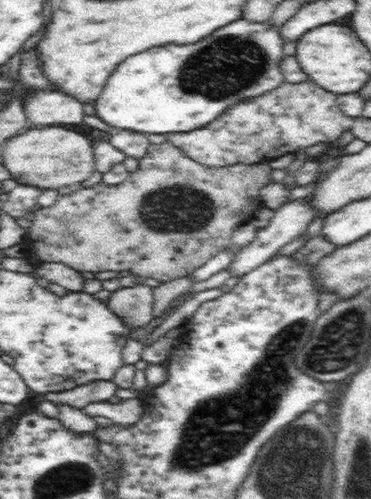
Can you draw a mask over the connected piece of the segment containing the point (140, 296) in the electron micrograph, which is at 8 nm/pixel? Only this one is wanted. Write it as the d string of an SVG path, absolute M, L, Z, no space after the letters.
M145 285L110 292L105 304L130 328L148 324L152 312L152 289Z

